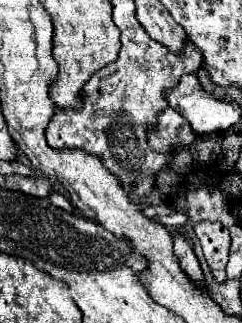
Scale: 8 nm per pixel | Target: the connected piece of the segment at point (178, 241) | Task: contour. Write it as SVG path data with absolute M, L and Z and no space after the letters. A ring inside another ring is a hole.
M175 231L173 235L175 239L175 247L173 247L173 253L179 261L179 267L183 269L183 273L195 283L195 285L203 285L203 273L201 273L201 267L199 267L199 261L193 253L193 247L189 245L189 241L183 241L183 237L179 237L179 231Z

